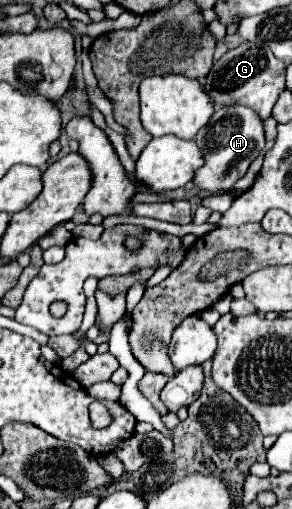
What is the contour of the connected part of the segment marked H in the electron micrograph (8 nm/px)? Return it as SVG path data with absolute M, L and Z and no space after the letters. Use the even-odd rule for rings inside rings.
M225 106L215 110L207 126L203 126L195 136L197 146L205 156L205 166L195 174L195 186L199 190L231 190L233 184L247 172L249 164L265 148L265 128L263 120L247 106Z

